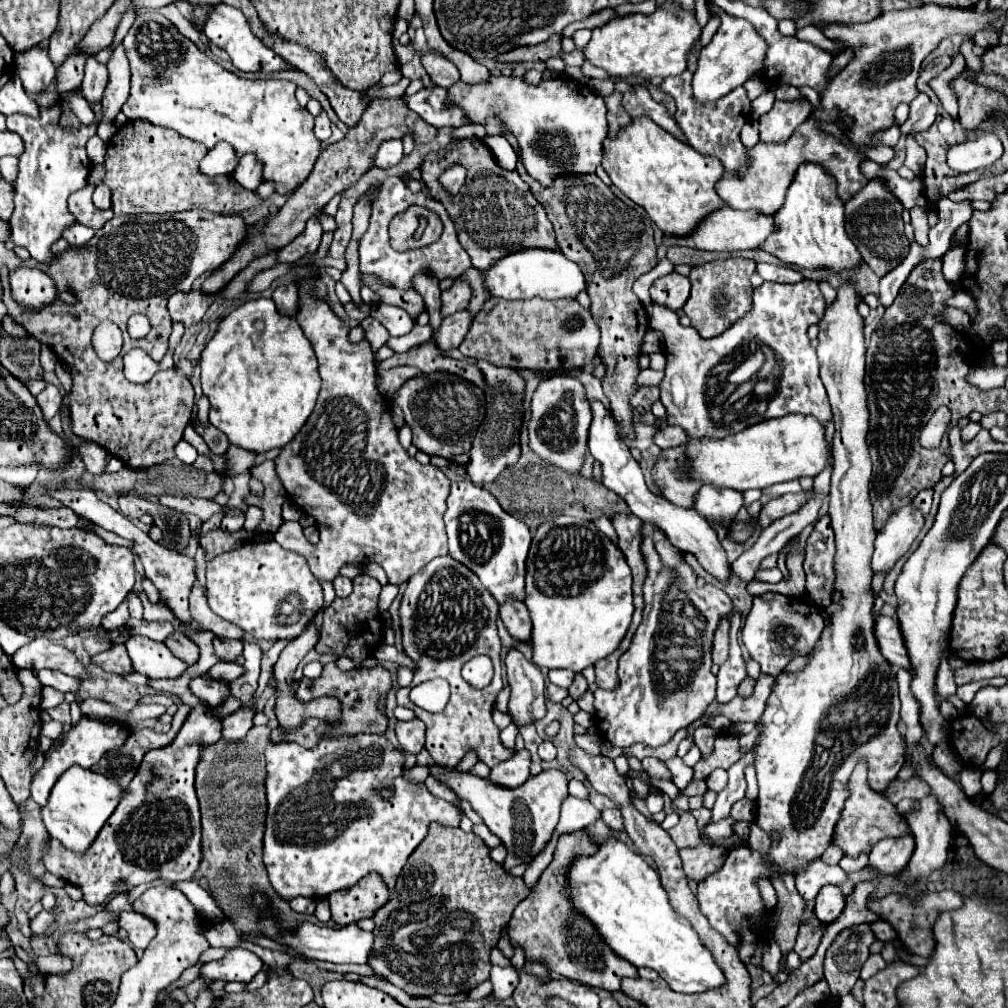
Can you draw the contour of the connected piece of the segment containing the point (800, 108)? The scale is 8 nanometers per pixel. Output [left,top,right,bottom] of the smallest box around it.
[759,100,813,142]

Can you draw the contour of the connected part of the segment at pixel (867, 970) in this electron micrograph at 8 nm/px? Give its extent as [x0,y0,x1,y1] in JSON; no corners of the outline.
[861,954,887,980]

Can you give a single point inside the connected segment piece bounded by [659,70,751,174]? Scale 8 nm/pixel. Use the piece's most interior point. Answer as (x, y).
(713, 129)

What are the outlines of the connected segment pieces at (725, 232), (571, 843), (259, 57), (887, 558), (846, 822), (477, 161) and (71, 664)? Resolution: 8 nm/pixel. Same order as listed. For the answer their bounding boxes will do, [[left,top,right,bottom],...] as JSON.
[[657,206,775,262],[509,832,639,992],[203,4,289,72],[873,504,923,574],[831,762,909,858],[421,138,559,270],[11,638,85,678]]

